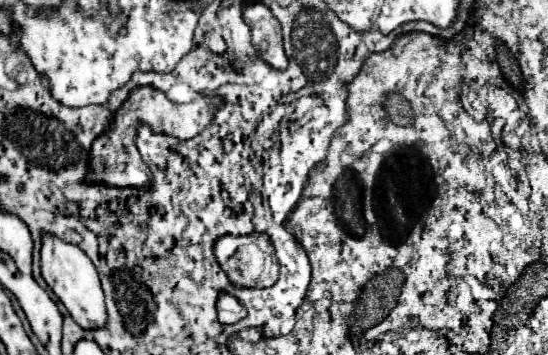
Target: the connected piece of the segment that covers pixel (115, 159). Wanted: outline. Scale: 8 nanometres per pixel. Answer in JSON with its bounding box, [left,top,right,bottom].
[86,87,222,189]

